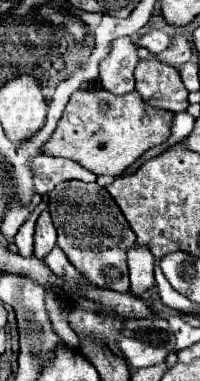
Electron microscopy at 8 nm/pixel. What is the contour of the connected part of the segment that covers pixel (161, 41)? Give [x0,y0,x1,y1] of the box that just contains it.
[137,30,171,54]

